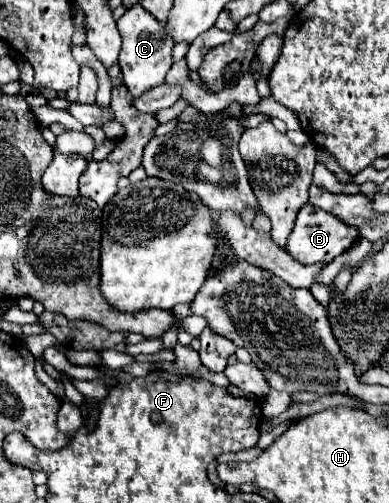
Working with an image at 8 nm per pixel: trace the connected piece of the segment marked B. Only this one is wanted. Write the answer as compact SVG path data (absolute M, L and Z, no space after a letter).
M306 203L296 219L296 225L288 237L288 245L286 251L300 263L310 265L310 263L330 263L336 255L344 253L356 239L358 239L358 229L344 223L340 217L336 217L334 213L322 211L318 207L314 207L312 203Z

